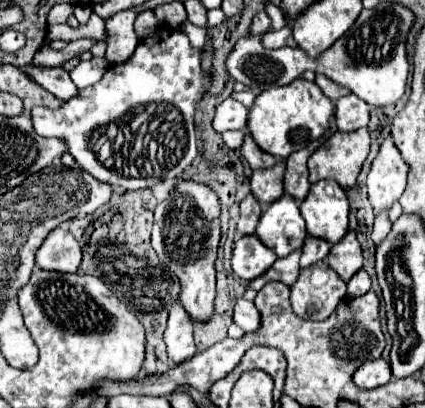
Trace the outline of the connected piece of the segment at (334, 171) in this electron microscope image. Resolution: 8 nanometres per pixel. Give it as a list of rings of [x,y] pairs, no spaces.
[[[369,131],[333,133],[309,159],[309,182],[333,179],[343,189],[351,189],[357,181],[363,161],[369,153]]]

